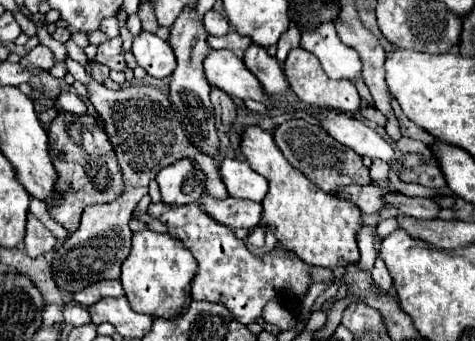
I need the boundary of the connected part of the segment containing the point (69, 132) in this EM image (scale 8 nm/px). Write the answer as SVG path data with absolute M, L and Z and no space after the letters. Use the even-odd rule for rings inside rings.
M59 114L49 126L49 156L57 170L57 196L55 204L47 206L47 212L69 234L79 228L79 218L85 206L115 202L125 190L117 154L105 132L105 124L97 114L79 116L79 124L75 124L73 114Z

